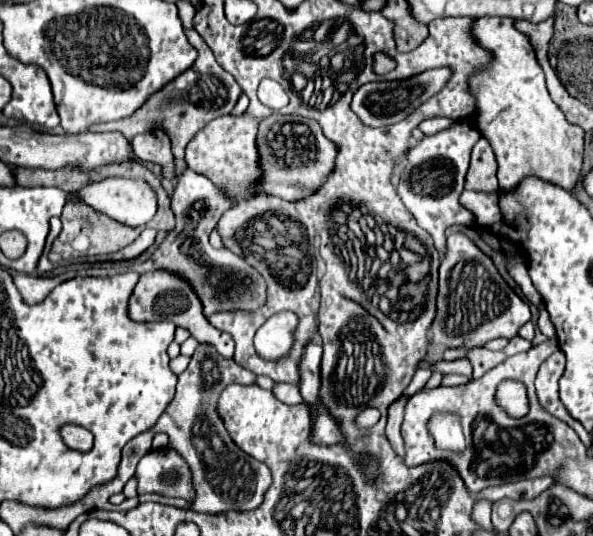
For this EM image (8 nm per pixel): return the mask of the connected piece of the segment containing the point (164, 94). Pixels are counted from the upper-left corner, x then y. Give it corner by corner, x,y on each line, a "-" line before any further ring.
194,29
192,31
186,31
186,37
188,37
190,45
198,51
198,59
194,61
194,65
190,69
186,69
176,79
172,79
170,83
166,83
160,91
156,91
154,95
150,95
146,99
146,103
136,113
132,113
130,117
120,119
120,121
112,121
112,123
94,125
94,127
90,127
90,131
120,131
128,139
132,139
138,133
146,133
146,131
160,129
172,141
171,150
174,155
174,161
175,159
185,160
186,145
190,143
190,139
208,121
216,119
220,115
228,115
234,105
236,105
234,107
236,113
232,113
232,115
242,115
246,111
246,107
248,107
248,97
242,93
242,89
238,87
238,83
232,79
232,75
228,71
224,71
216,63
214,53
210,51
210,47
206,45
206,41

